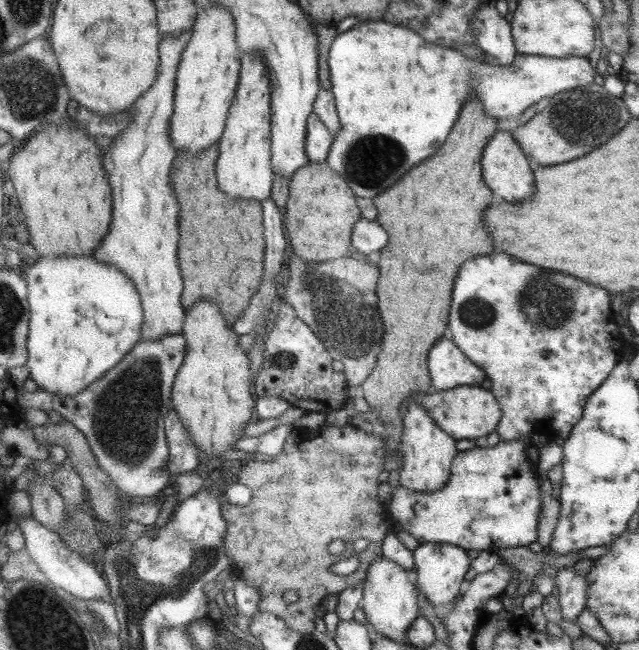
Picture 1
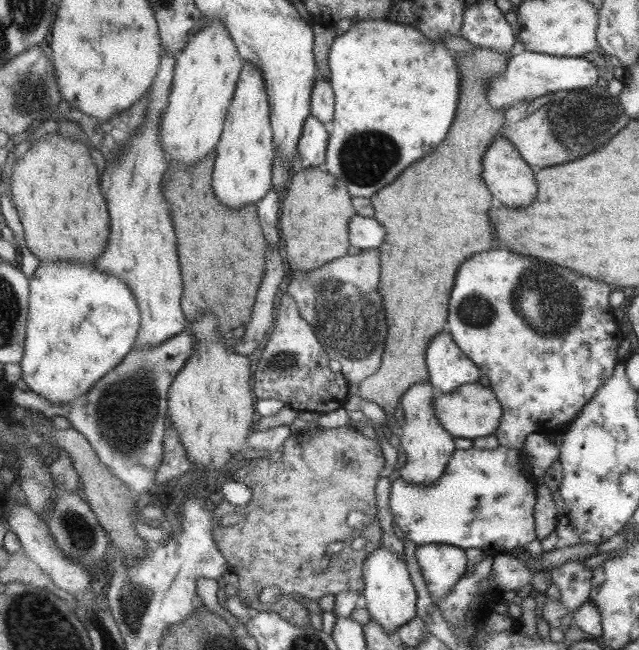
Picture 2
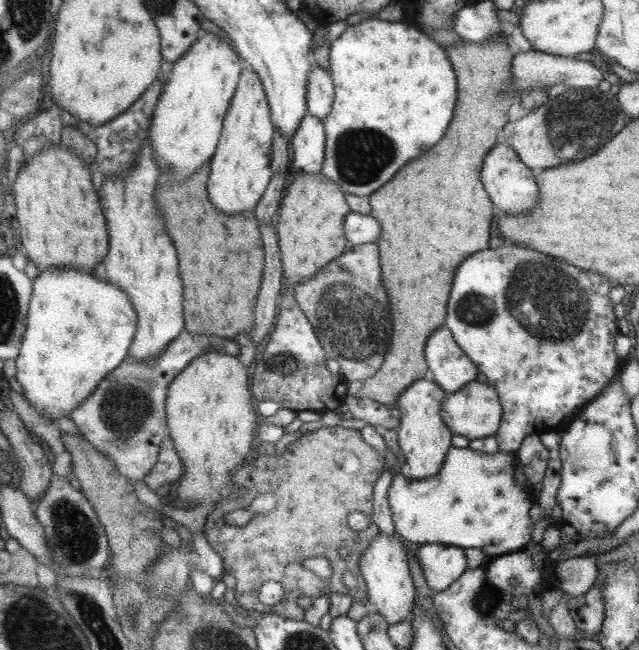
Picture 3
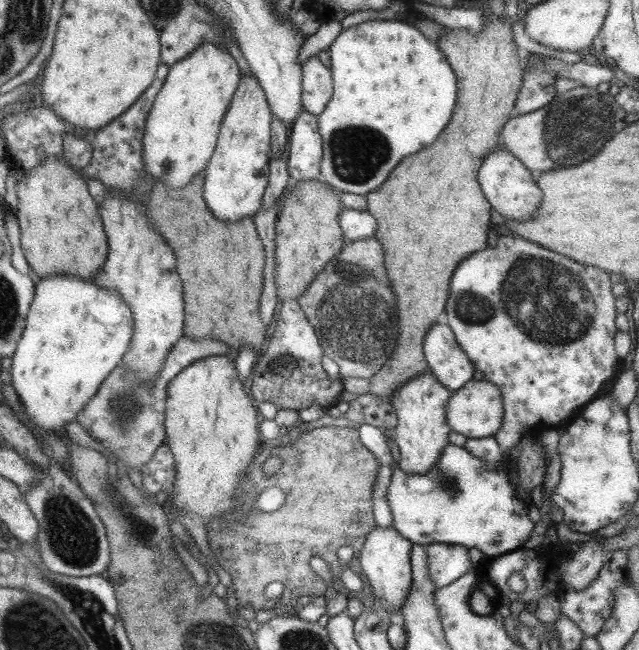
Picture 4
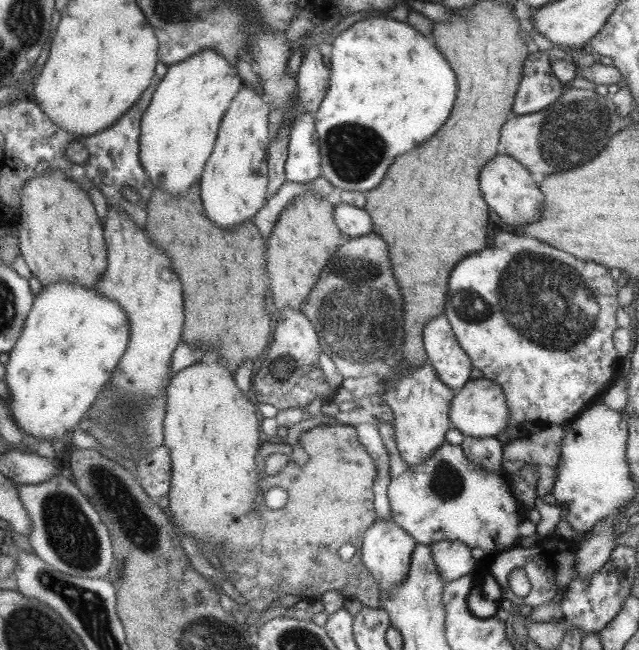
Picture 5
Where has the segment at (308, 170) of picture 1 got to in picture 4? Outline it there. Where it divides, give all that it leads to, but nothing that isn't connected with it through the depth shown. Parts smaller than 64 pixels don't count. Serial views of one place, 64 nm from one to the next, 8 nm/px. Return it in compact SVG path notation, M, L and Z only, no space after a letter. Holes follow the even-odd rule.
M320 178L297 182L294 191L287 194L283 201L285 203L280 209L278 220L275 224L276 238L274 242L276 250L274 250L274 260L276 261L276 266L274 267L274 278L277 288L276 294L280 301L298 300L307 292L307 288L318 276L318 273L323 271L323 268L329 264L331 258L336 256L347 243L338 222L342 205L334 195L333 188Z

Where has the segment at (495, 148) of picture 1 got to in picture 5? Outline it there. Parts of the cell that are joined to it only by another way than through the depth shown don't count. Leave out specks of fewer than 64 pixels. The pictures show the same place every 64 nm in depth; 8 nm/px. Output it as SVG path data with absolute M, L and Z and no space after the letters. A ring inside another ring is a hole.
M500 152L488 164L484 165L480 173L480 190L486 204L500 216L502 222L510 226L532 224L540 220L545 201L545 194L536 185L530 171L511 156Z

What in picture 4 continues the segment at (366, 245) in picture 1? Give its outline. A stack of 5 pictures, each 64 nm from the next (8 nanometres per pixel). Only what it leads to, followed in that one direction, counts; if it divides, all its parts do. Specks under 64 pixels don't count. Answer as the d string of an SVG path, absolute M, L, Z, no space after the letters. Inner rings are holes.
M342 207L339 212L338 222L346 240L349 242L375 236L377 222L367 210L359 211Z

